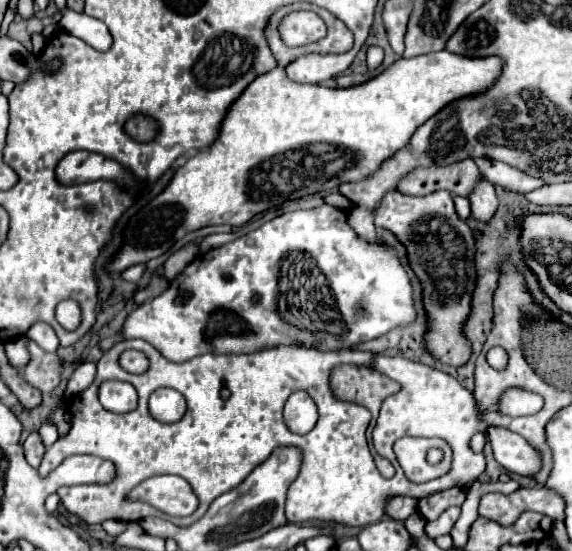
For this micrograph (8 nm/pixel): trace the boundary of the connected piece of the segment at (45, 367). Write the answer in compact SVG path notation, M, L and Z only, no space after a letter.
M28 339L28 353L30 353L30 361L26 369L22 369L22 375L26 377L26 381L38 385L42 393L52 393L60 385L62 359L56 353L48 353L40 349L30 339Z

